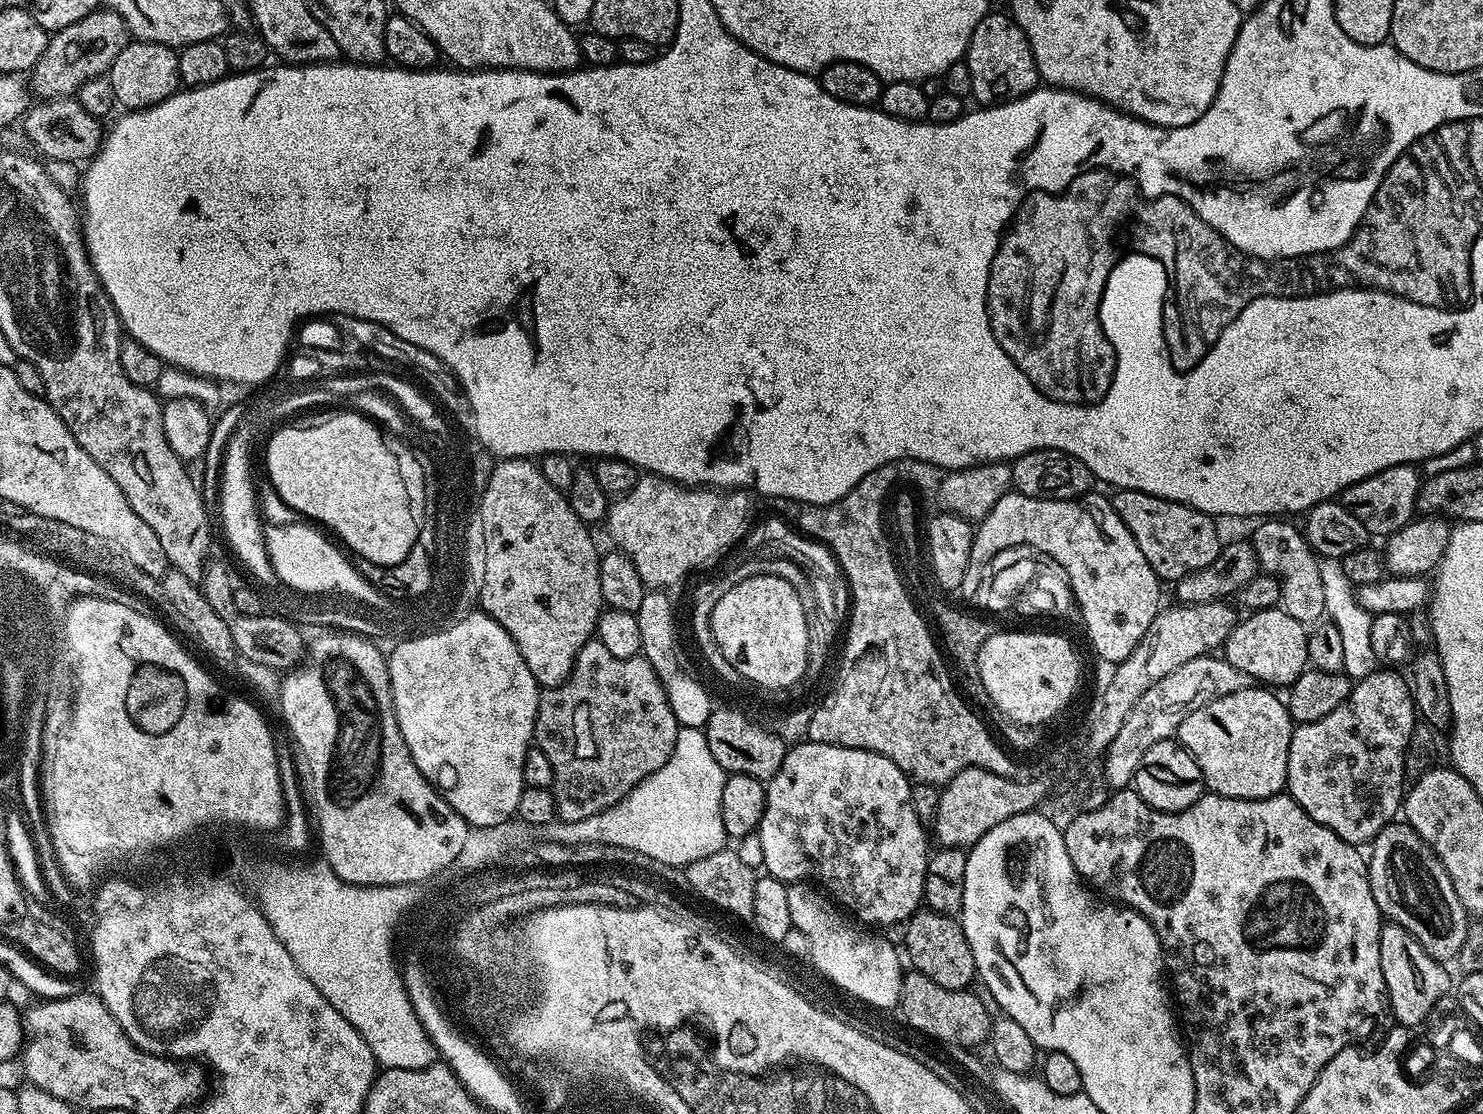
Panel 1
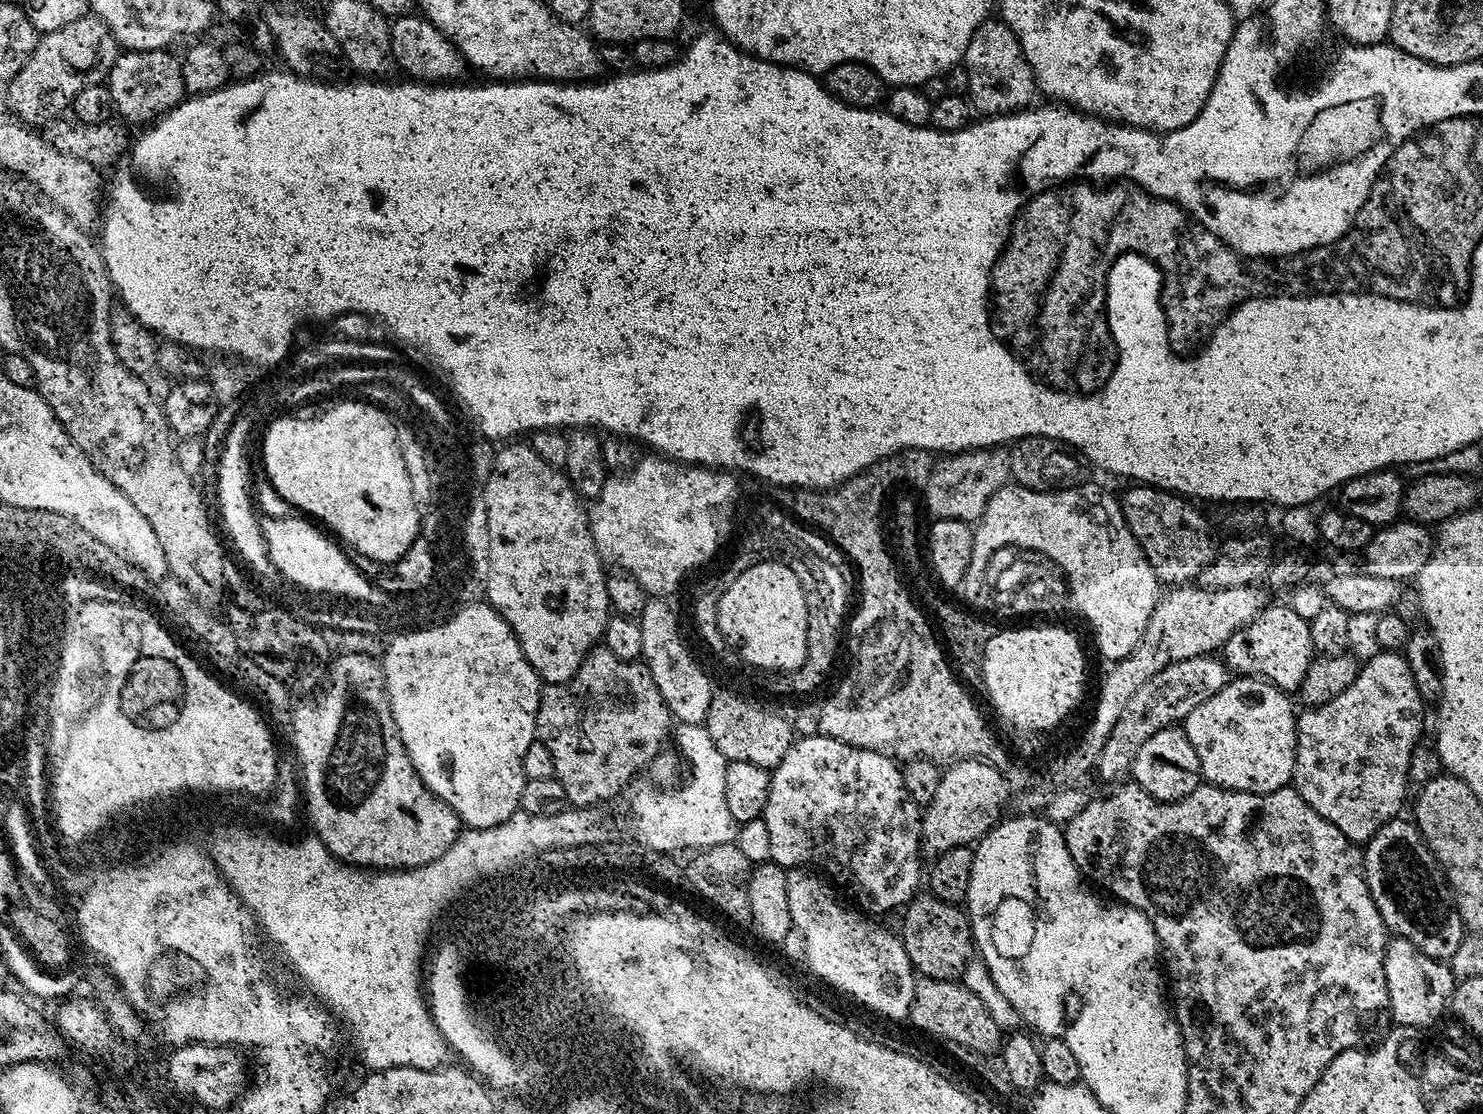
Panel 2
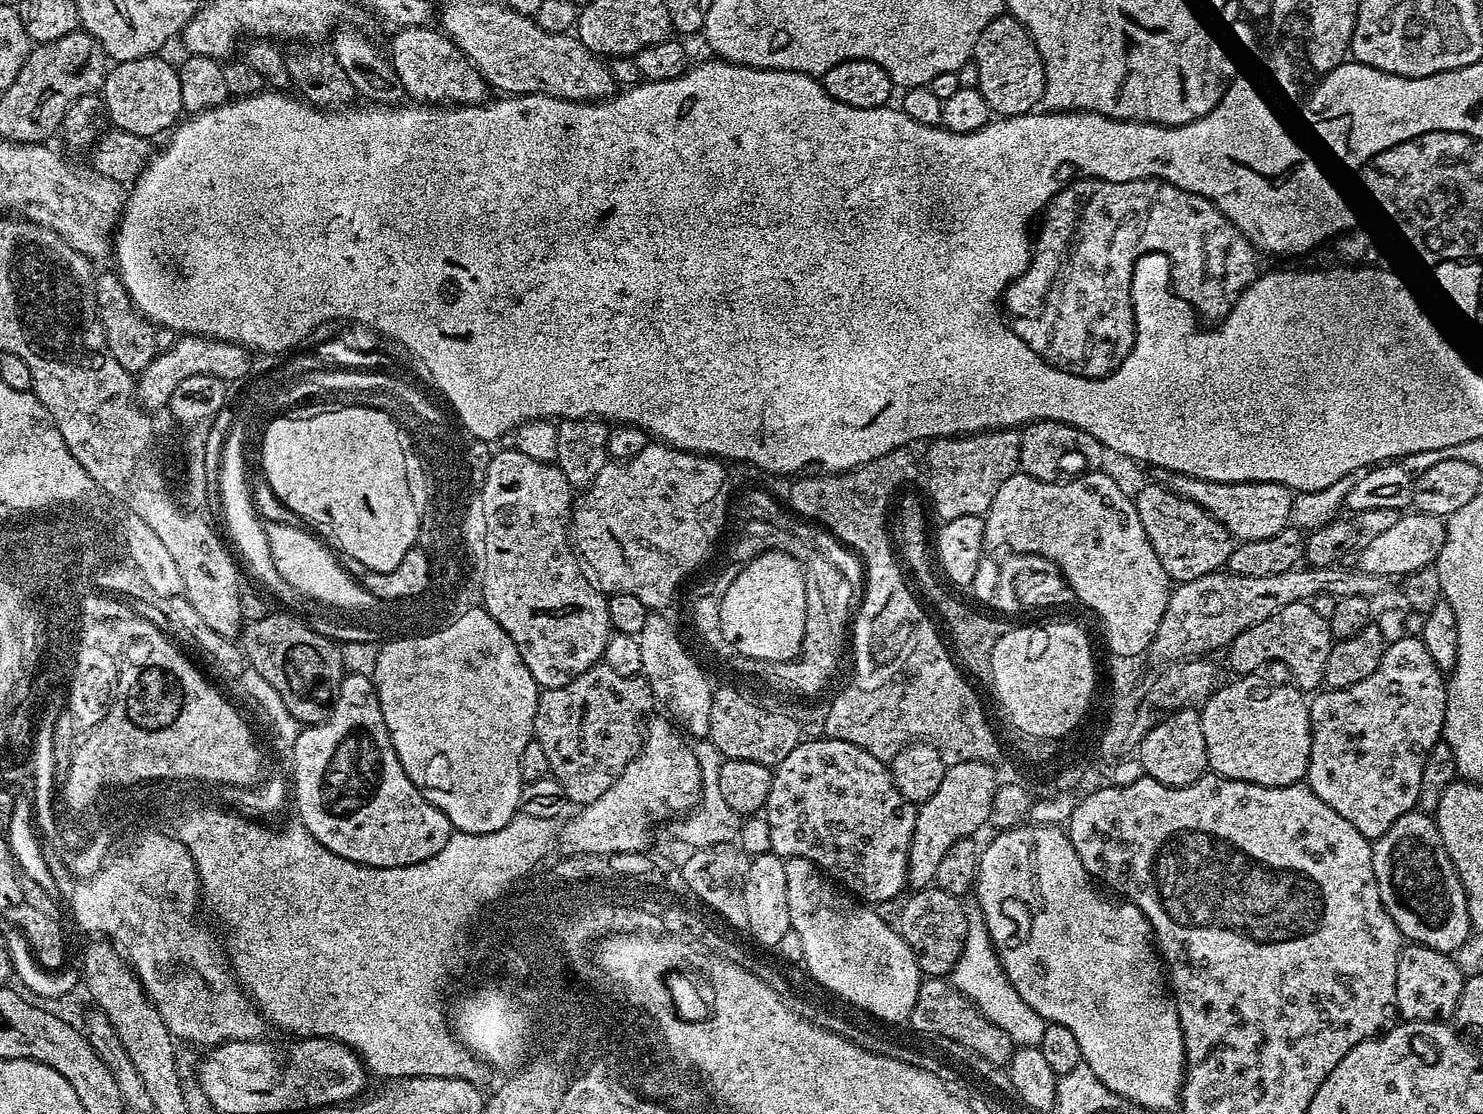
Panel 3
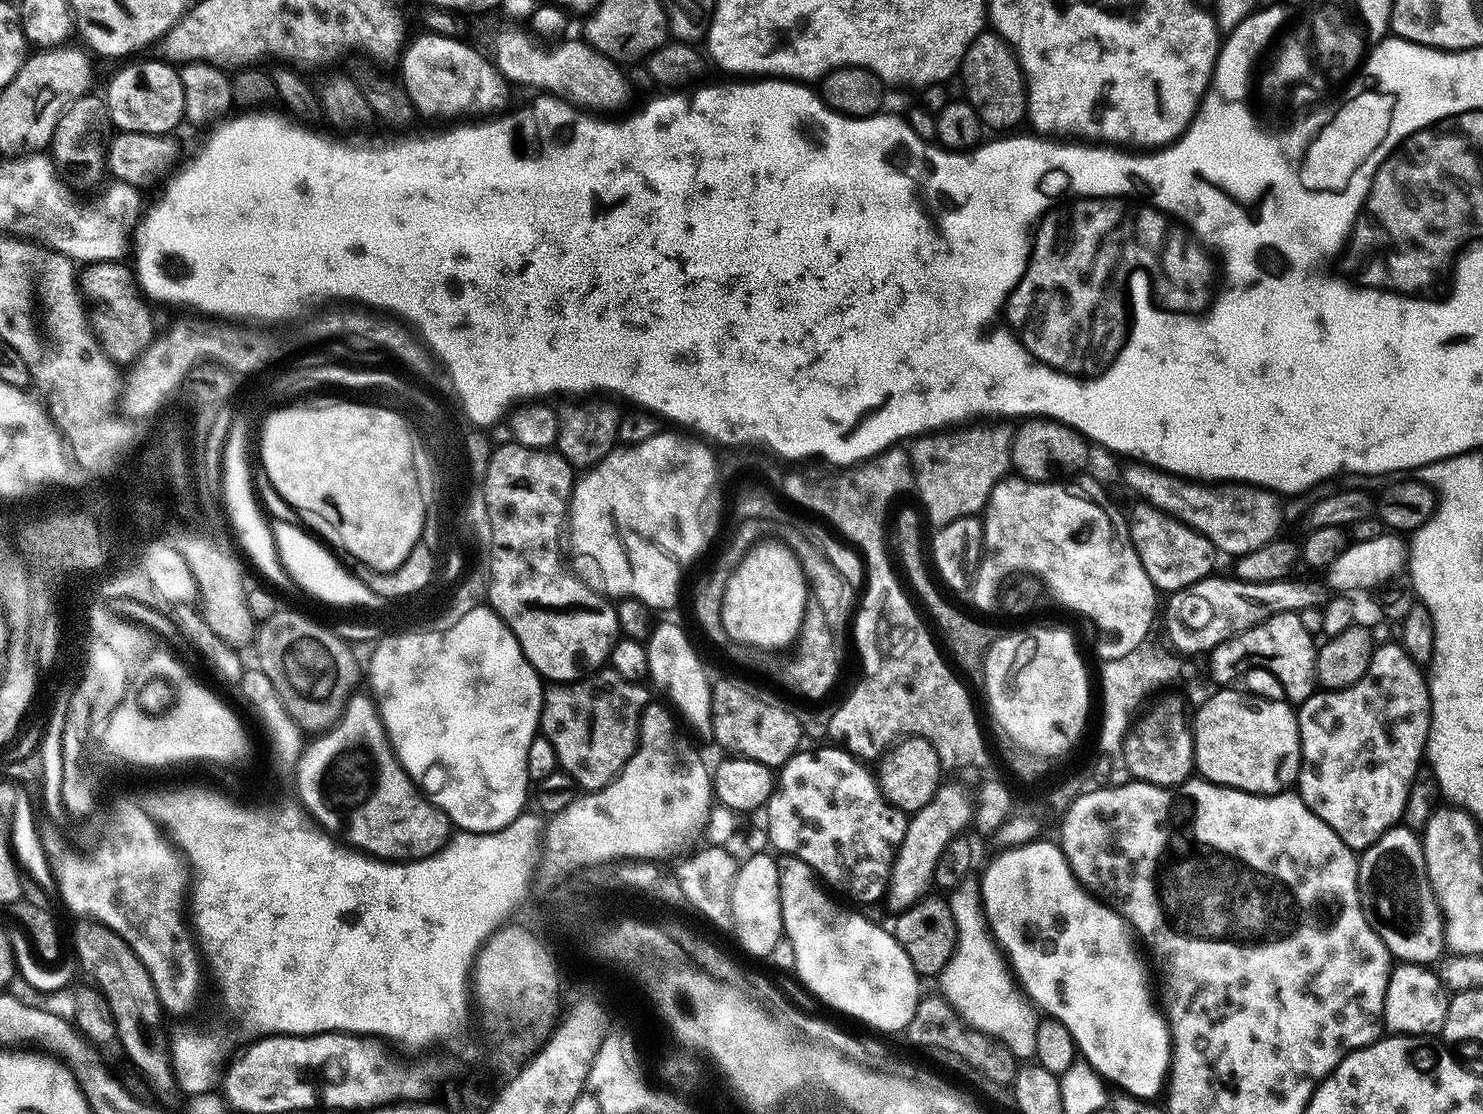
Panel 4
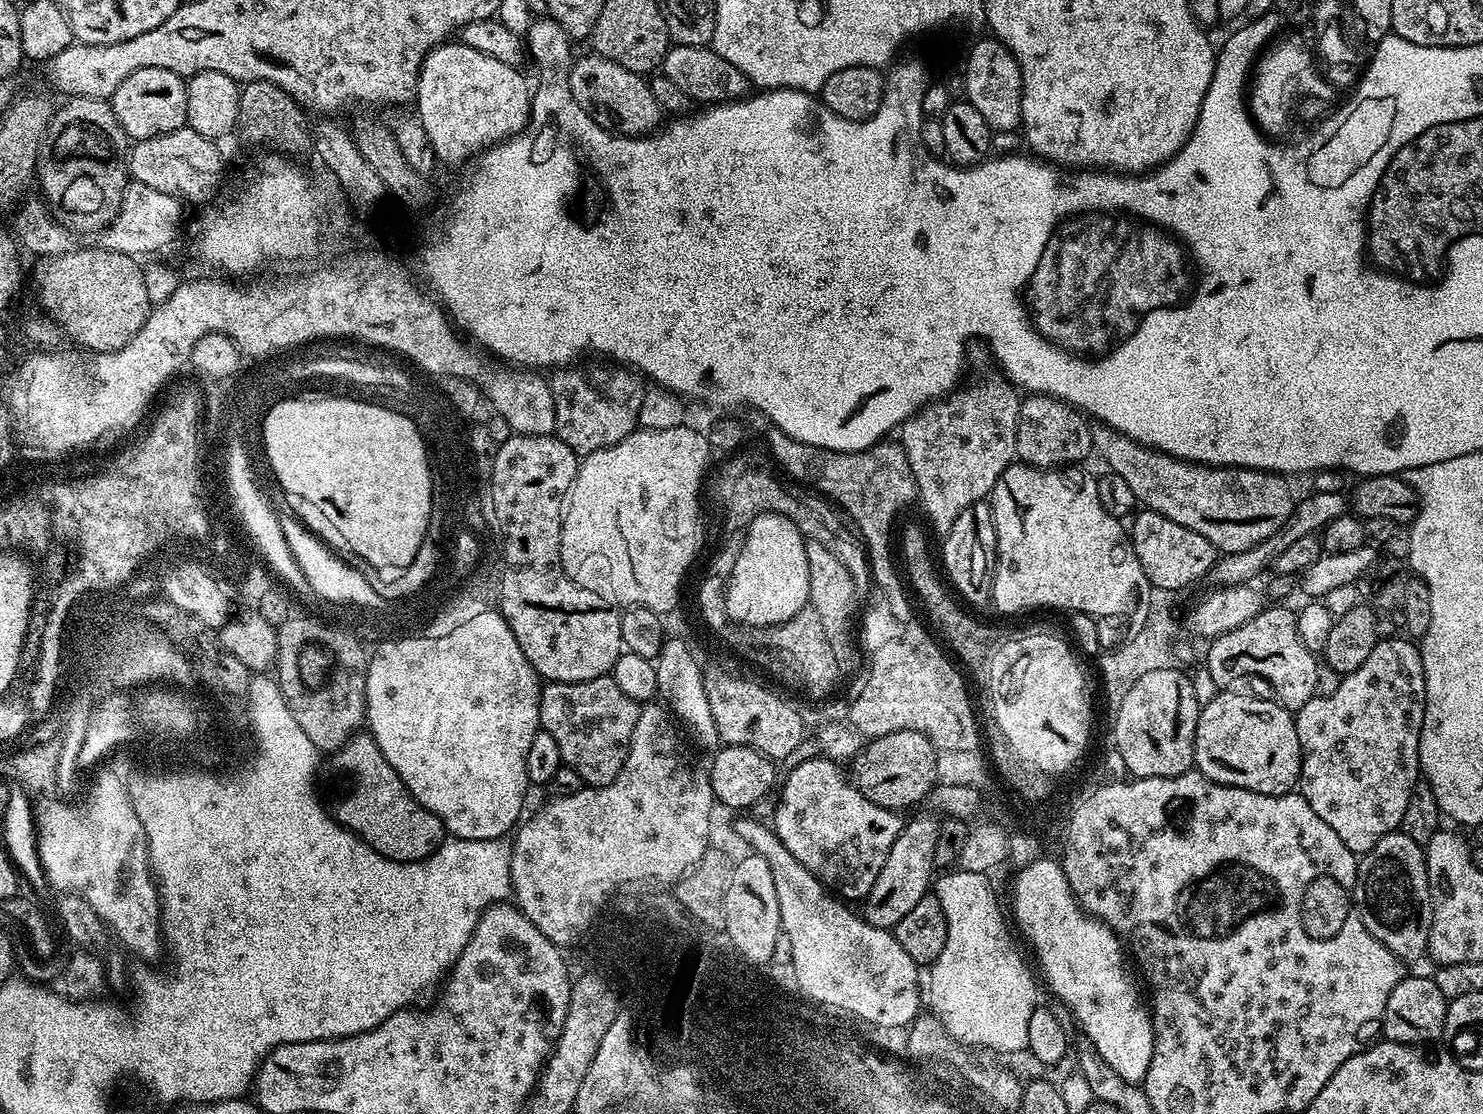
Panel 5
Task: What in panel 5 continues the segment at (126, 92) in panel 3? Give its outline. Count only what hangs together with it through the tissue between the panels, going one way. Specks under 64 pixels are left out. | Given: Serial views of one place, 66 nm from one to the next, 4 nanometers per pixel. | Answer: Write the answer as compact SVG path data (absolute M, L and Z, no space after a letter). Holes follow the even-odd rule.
M139 68L118 86L110 101L125 137L133 141L170 134L186 124L185 77L161 68Z

